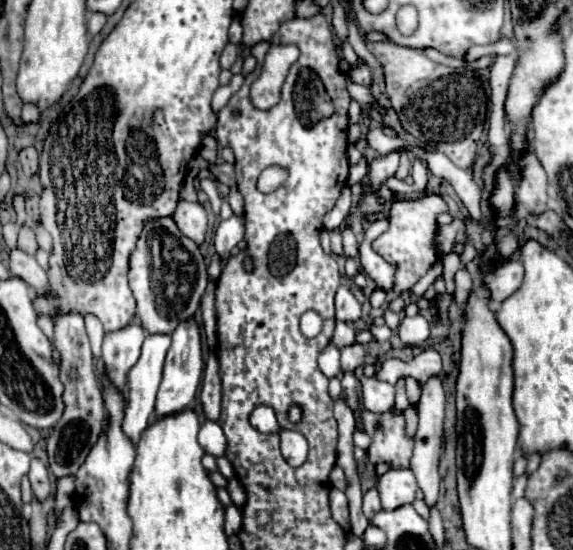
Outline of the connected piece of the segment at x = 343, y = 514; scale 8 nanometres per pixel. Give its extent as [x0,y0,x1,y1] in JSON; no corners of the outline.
[329,489,351,533]

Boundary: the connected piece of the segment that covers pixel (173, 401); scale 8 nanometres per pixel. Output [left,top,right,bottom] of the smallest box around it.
[155,317,203,417]

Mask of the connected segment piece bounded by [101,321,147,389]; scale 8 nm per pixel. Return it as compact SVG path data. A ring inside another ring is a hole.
M137 321L125 325L125 329L117 329L113 333L103 335L103 361L105 371L111 377L115 387L123 387L127 381L127 371L137 363L141 353L141 345L145 339L145 329Z

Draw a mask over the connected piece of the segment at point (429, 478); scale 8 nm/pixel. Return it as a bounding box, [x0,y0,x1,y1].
[411,377,445,507]

